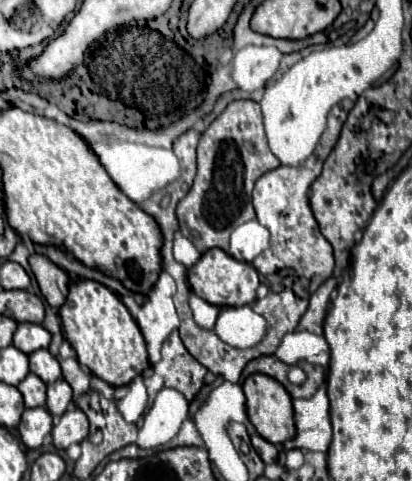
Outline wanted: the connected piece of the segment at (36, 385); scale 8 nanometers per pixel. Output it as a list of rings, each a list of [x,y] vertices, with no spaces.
[[[27,374],[25,380],[21,380],[17,384],[17,390],[21,392],[23,396],[23,402],[25,402],[25,408],[37,408],[37,406],[45,406],[45,382],[35,376],[35,374]]]

